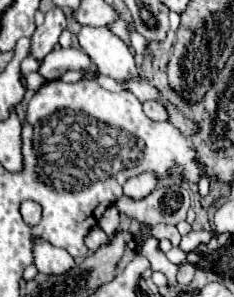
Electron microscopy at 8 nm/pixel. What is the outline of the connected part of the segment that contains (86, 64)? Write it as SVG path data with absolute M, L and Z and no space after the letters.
M54 48L50 54L44 56L38 74L46 80L54 80L66 70L86 70L86 68L92 68L92 62L82 50Z

